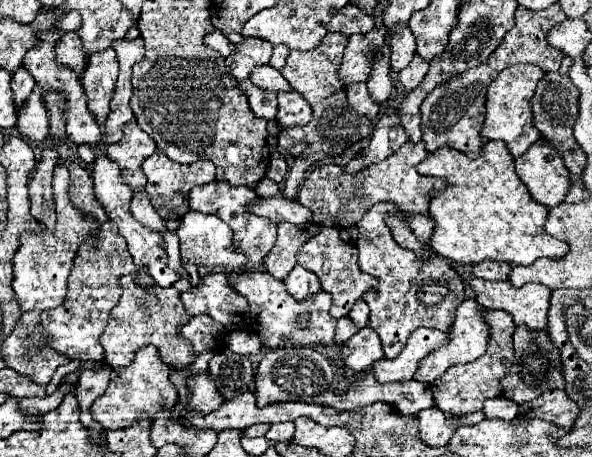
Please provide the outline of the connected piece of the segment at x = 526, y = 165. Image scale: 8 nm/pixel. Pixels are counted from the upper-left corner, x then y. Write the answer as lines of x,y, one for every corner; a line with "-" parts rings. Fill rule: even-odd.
542,141
516,159
516,173
528,187
530,197
546,207
560,205
570,191
570,173
562,157

